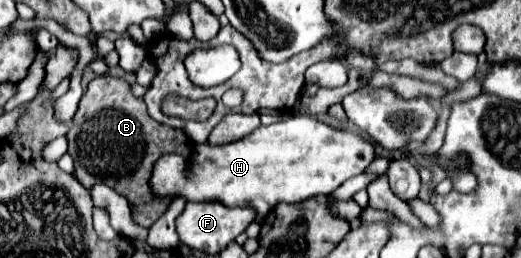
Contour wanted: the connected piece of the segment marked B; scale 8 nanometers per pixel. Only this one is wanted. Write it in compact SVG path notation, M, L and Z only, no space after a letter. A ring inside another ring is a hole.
M100 75L90 81L70 123L66 139L68 153L74 157L72 175L82 183L82 187L92 189L100 181L106 183L128 199L134 223L142 227L150 227L168 209L170 203L170 199L156 199L148 187L152 165L164 153L190 155L192 151L192 141L188 141L184 133L154 121L146 111L144 99L136 99L124 79L110 75Z

